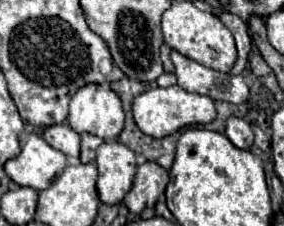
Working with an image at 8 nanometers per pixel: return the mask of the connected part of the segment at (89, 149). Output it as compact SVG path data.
M81 134L81 162L93 162L95 160L95 150L103 140L95 134Z

